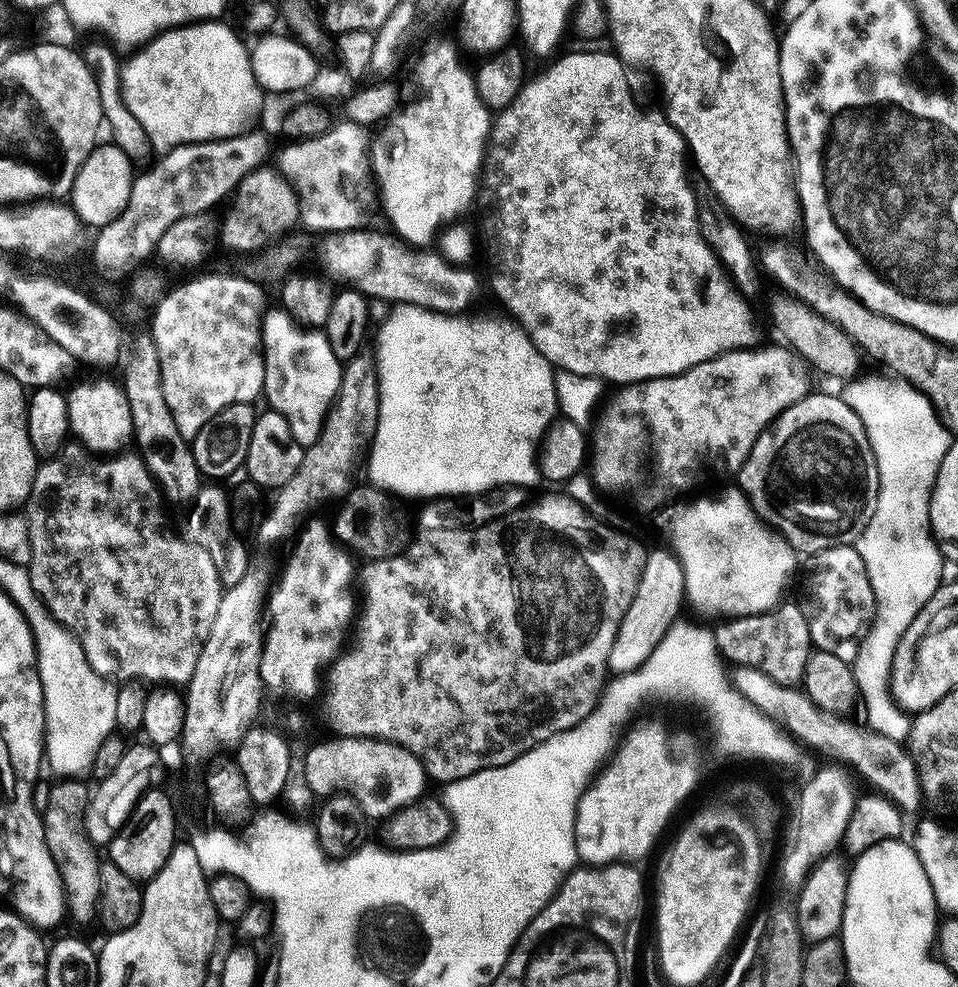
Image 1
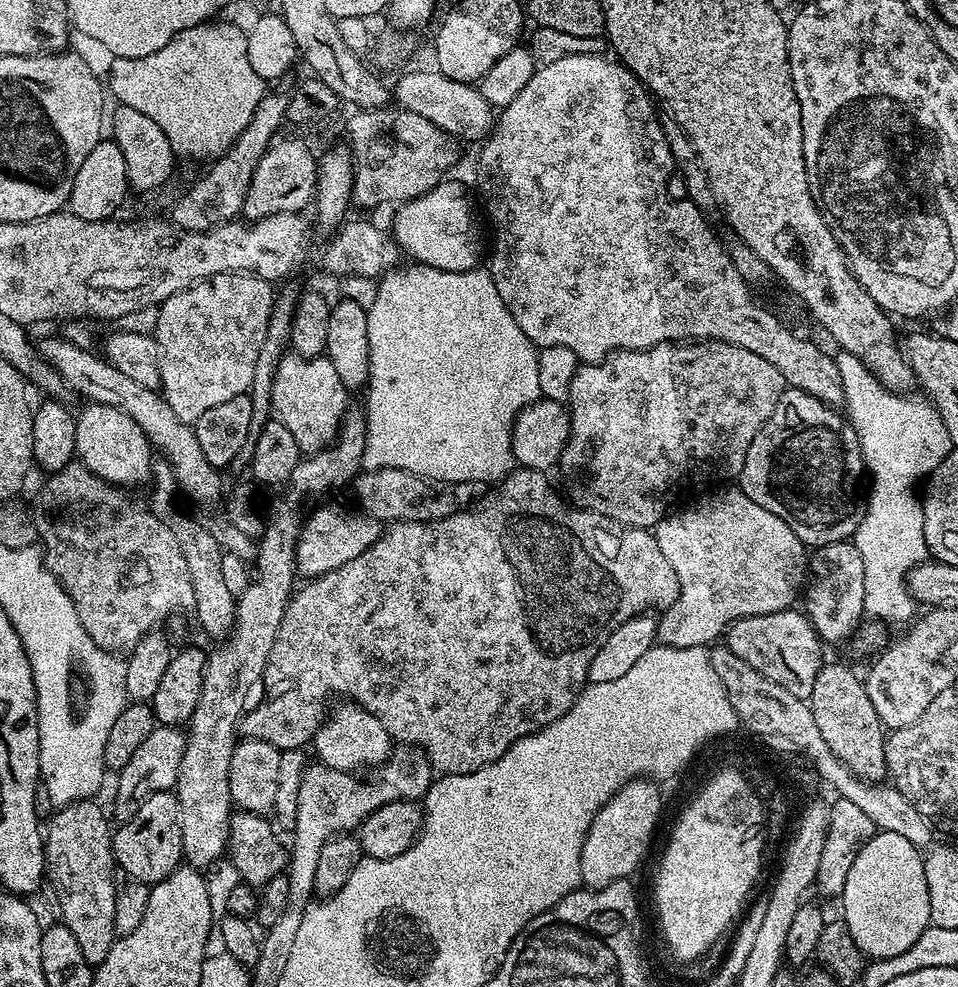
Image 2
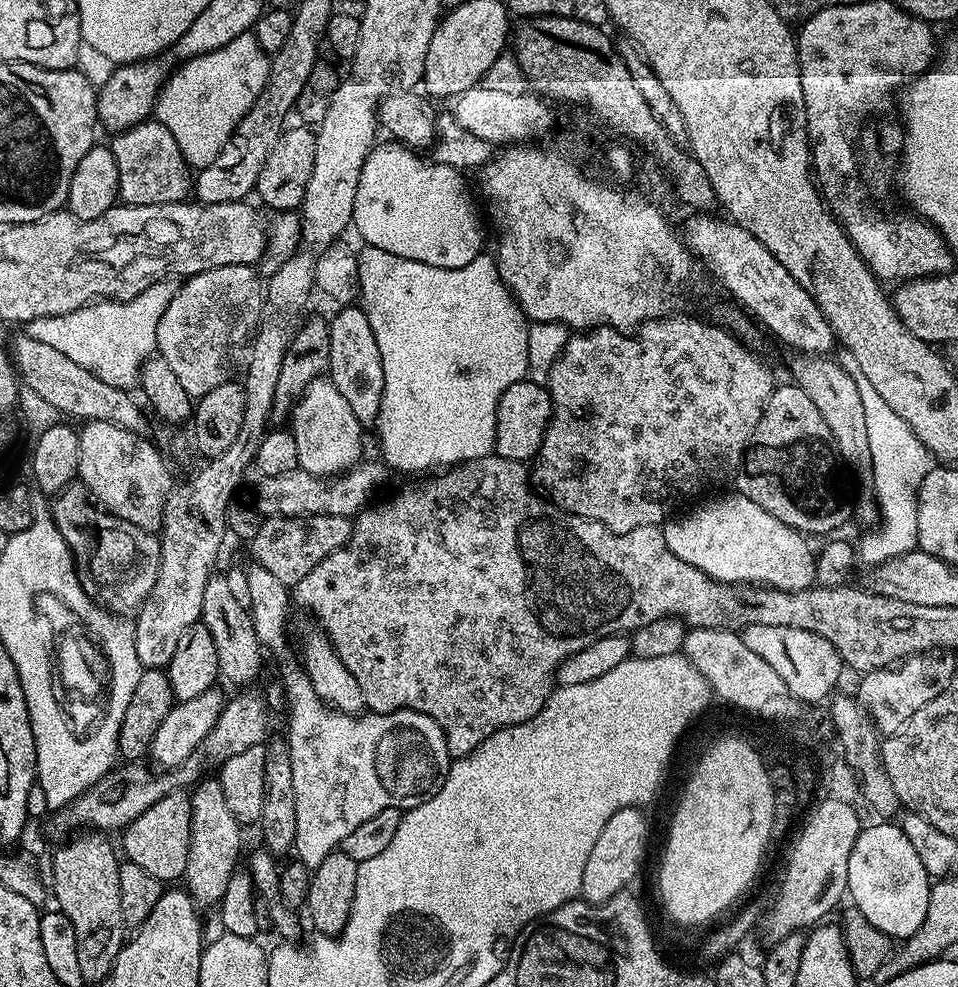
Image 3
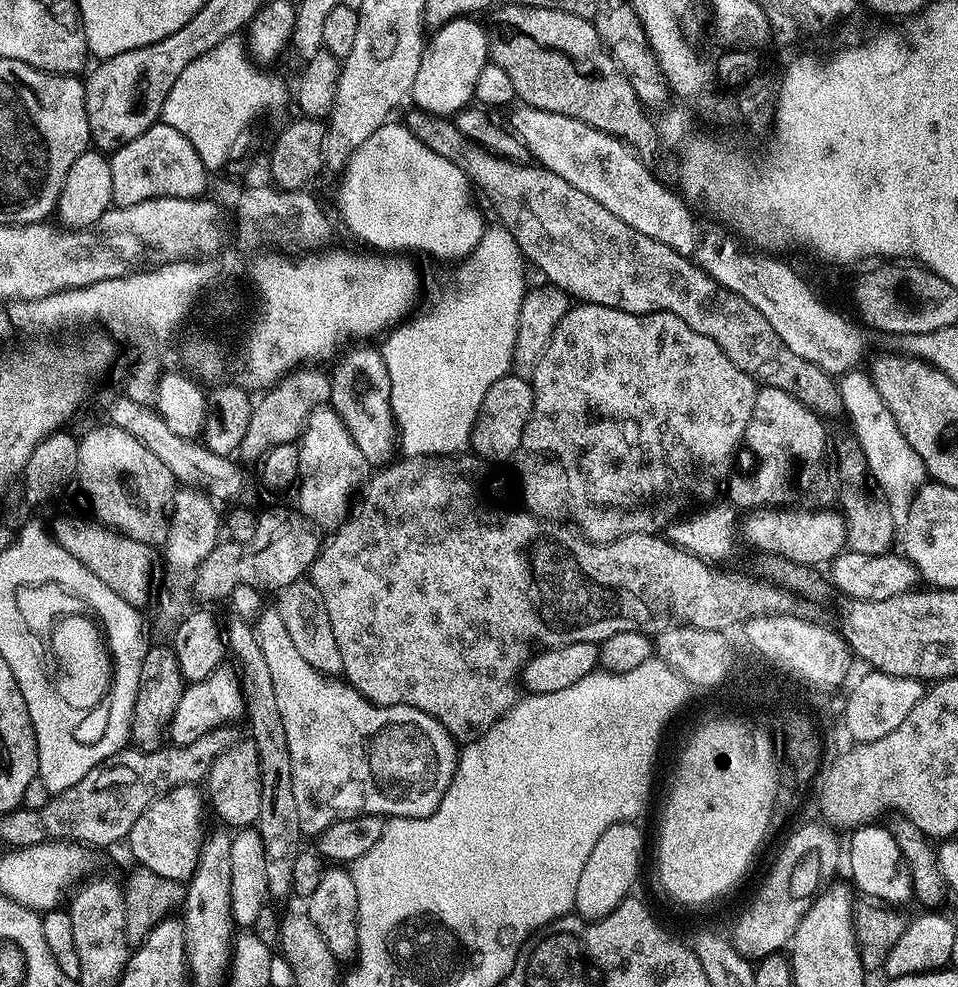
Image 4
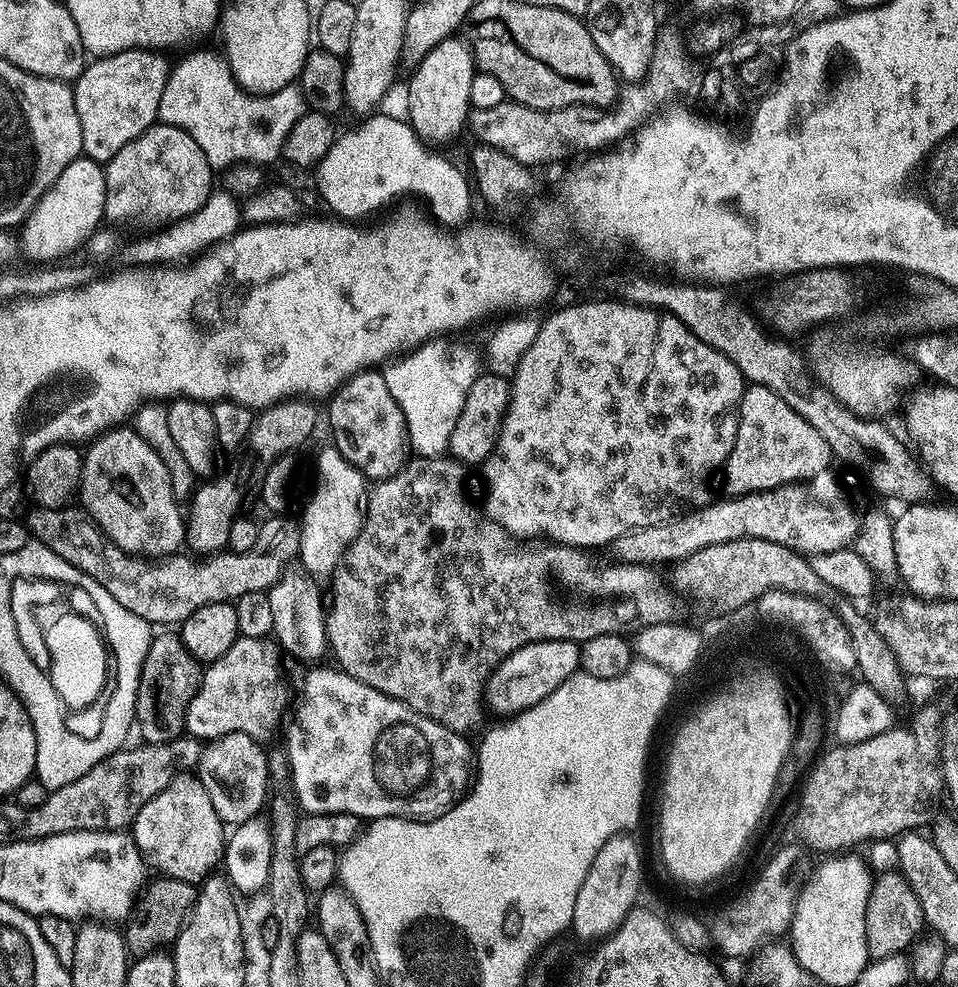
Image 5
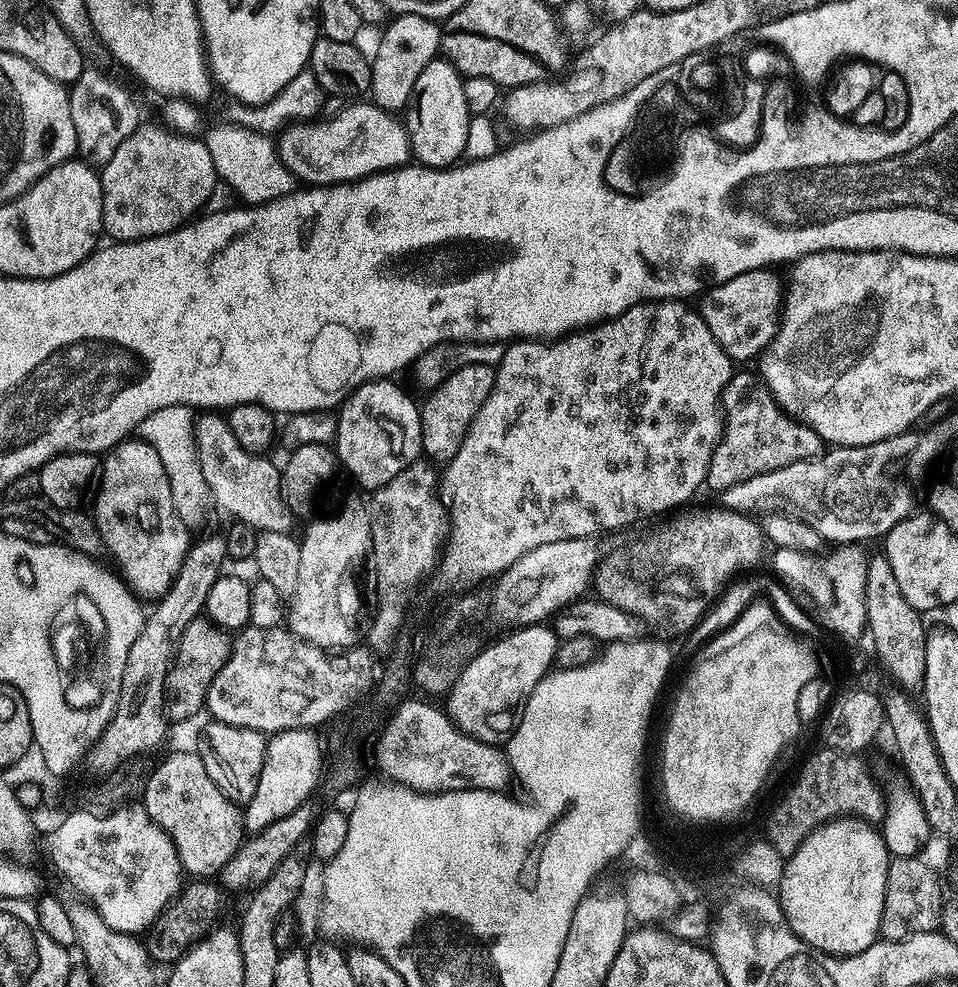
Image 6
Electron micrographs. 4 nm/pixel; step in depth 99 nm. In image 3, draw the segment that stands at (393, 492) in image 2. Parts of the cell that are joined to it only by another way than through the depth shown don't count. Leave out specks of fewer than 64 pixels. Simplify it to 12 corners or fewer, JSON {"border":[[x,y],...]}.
{"border":[[361,461],[326,479],[243,470],[263,517],[347,516],[390,475]]}

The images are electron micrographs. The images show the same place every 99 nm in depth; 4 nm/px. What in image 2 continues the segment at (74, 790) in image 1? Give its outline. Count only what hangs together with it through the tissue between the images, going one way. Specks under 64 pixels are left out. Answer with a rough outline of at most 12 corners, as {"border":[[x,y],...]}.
{"border":[[95,799],[53,811],[46,876],[86,962],[118,939],[113,829]]}

